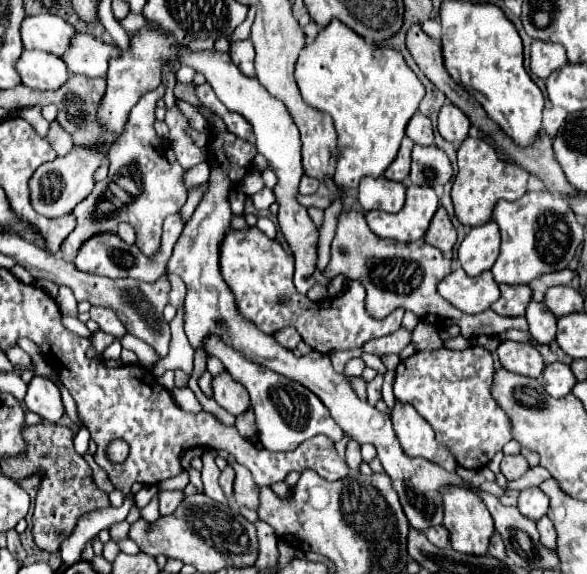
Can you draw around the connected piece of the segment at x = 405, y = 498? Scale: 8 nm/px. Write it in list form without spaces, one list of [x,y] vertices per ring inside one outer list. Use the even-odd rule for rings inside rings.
[[[219,133],[219,137],[213,137],[209,143],[209,167],[211,175],[207,181],[207,191],[203,193],[203,199],[199,201],[193,217],[185,223],[185,229],[173,249],[173,255],[167,263],[167,273],[177,273],[185,285],[187,285],[187,297],[185,297],[185,333],[189,337],[189,343],[195,351],[203,349],[203,339],[209,335],[217,335],[221,341],[227,341],[235,351],[243,353],[243,357],[249,357],[249,361],[255,361],[257,365],[263,365],[271,371],[277,371],[289,379],[295,379],[297,383],[305,385],[309,391],[313,391],[323,405],[329,409],[331,417],[341,425],[345,433],[349,433],[359,443],[371,443],[377,449],[377,457],[385,469],[385,473],[391,479],[391,485],[395,487],[403,511],[415,529],[427,529],[433,525],[443,523],[443,499],[441,489],[447,485],[463,485],[461,477],[457,473],[449,473],[439,465],[433,465],[423,459],[409,459],[403,449],[399,447],[399,441],[395,437],[391,419],[387,413],[377,411],[369,403],[363,403],[355,391],[351,389],[351,383],[345,375],[337,373],[331,367],[331,361],[327,355],[321,355],[317,351],[311,351],[305,357],[295,357],[293,351],[281,347],[273,335],[267,335],[255,327],[253,321],[247,321],[235,309],[235,297],[231,289],[227,289],[227,283],[223,281],[219,273],[219,245],[231,229],[231,207],[229,207],[229,193],[233,187],[241,183],[245,177],[249,163],[253,163],[253,157],[257,155],[255,145],[235,137],[233,133]],[[227,163],[227,165],[215,165]]]

